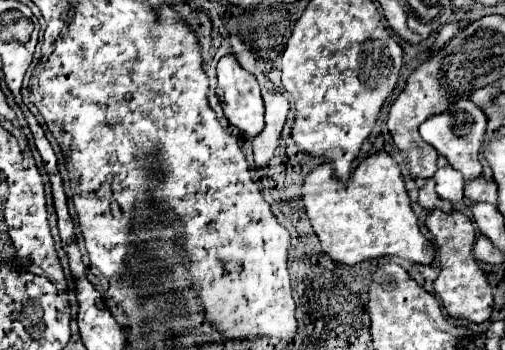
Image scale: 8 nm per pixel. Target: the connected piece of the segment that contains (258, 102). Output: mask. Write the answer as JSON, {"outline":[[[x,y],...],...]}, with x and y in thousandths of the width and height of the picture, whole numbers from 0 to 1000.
{"outline":[[[448,154],[444,166],[436,166],[428,206],[432,206],[428,274],[440,297],[444,331],[451,337],[451,349],[459,360],[479,371],[487,389],[495,389],[495,394],[511,389],[511,377],[519,377],[519,360],[523,360],[523,297],[519,297],[519,274],[515,274],[507,223],[495,206],[487,206],[483,194],[475,194],[475,183],[463,171],[459,154]]]}

